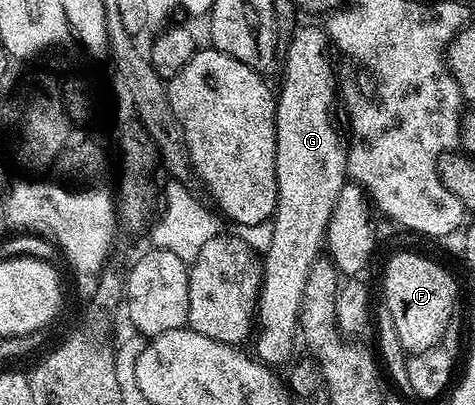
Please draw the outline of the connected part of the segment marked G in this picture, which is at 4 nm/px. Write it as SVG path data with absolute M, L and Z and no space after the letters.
M321 25L300 27L294 39L284 46L286 67L282 70L282 91L279 89L276 94L278 199L272 219L272 244L260 262L262 284L258 292L257 330L252 338L253 357L271 368L279 368L295 357L294 338L296 342L304 284L312 264L323 253L328 220L332 208L336 208L336 196L340 196L340 188L348 184L348 146L343 131L341 134L334 123L336 70L326 50L328 39Z

